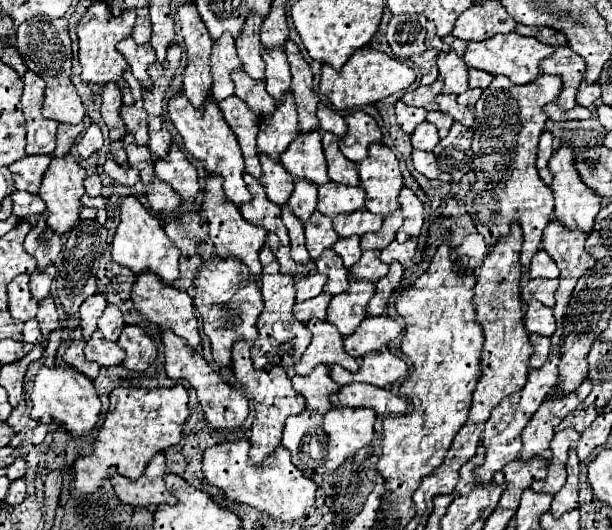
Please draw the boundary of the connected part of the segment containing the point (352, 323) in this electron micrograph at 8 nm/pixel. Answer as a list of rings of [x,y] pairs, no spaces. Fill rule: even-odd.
[[[349,279],[351,287],[331,299],[327,307],[327,321],[333,323],[341,335],[351,335],[365,319],[367,303],[373,297],[375,285],[365,279]]]

